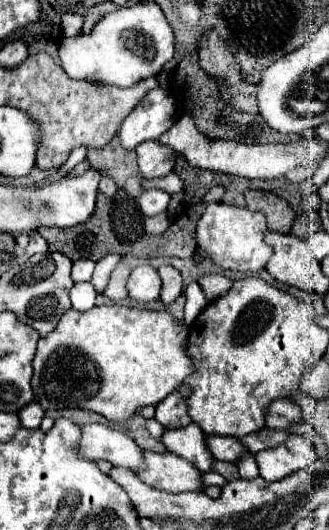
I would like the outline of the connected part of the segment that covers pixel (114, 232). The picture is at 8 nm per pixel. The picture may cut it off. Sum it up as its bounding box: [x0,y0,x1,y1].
[41,187,225,261]

